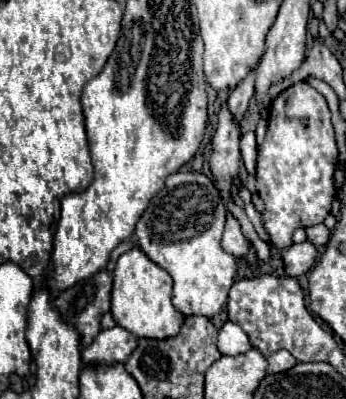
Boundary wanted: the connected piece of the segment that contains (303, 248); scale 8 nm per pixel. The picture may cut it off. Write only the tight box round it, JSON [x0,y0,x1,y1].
[283,242,317,278]

